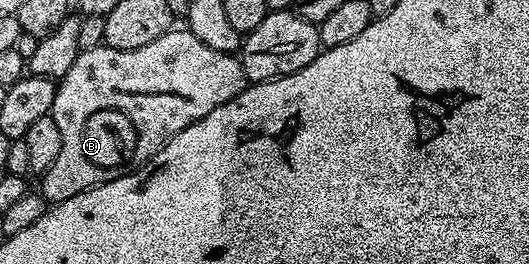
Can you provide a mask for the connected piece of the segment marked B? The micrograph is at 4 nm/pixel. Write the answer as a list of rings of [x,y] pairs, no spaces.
[[[177,30],[168,31],[160,38],[156,38],[156,42],[148,42],[148,46],[140,46],[136,50],[116,50],[115,48],[108,48],[105,46],[84,48],[78,53],[76,62],[72,62],[72,70],[68,70],[68,74],[64,74],[62,79],[57,81],[58,89],[56,90],[52,115],[56,126],[60,126],[60,155],[56,157],[56,162],[52,162],[50,169],[48,169],[47,172],[41,173],[40,176],[40,180],[42,180],[40,191],[51,205],[64,202],[68,198],[72,198],[84,190],[95,188],[98,184],[120,178],[126,172],[138,171],[138,169],[149,162],[150,158],[157,154],[173,136],[180,134],[180,130],[192,126],[192,122],[204,119],[208,113],[212,110],[216,110],[216,106],[224,106],[224,102],[236,98],[248,87],[248,81],[244,74],[244,66],[237,55],[221,52],[220,50],[212,50],[212,46],[204,46],[204,42],[200,42],[200,38],[196,38],[196,34],[192,34],[189,30],[181,31],[182,32],[177,32]]]

